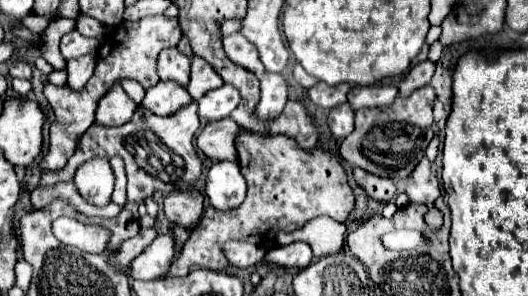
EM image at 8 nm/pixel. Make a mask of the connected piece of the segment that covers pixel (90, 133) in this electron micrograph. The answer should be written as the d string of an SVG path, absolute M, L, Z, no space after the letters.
M190 102L188 106L180 108L178 112L174 112L172 116L166 116L166 118L152 114L144 106L138 106L132 120L122 126L106 128L100 124L92 124L84 132L84 136L78 142L78 148L70 156L68 164L60 172L42 174L42 180L39 181L38 186L52 186L62 180L72 180L78 166L94 156L106 156L106 158L120 156L126 164L126 174L128 174L128 202L142 202L156 190L166 192L166 194L170 194L174 190L176 192L188 190L190 184L196 182L202 172L202 162L192 146L192 138L194 138L198 126L200 126L200 122L198 122L198 104L196 102Z

